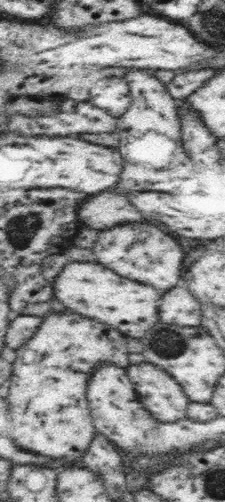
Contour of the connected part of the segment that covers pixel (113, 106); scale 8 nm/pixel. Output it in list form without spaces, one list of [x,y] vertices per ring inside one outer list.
[[[104,78],[90,90],[90,102],[106,110],[110,116],[122,116],[128,110],[132,96],[128,84],[122,78]]]

